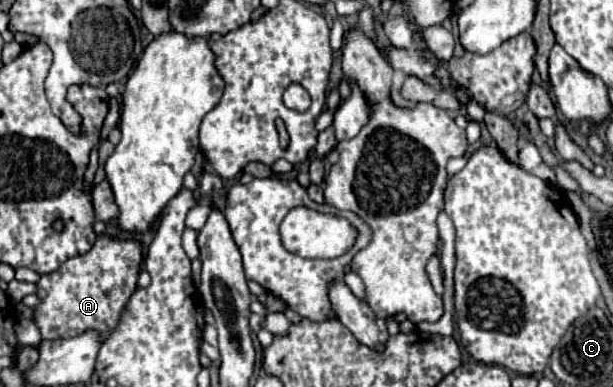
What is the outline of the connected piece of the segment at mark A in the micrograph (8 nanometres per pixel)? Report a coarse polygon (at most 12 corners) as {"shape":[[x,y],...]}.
{"shape":[[100,235],[36,283],[42,339],[104,343],[138,289],[142,243]]}

